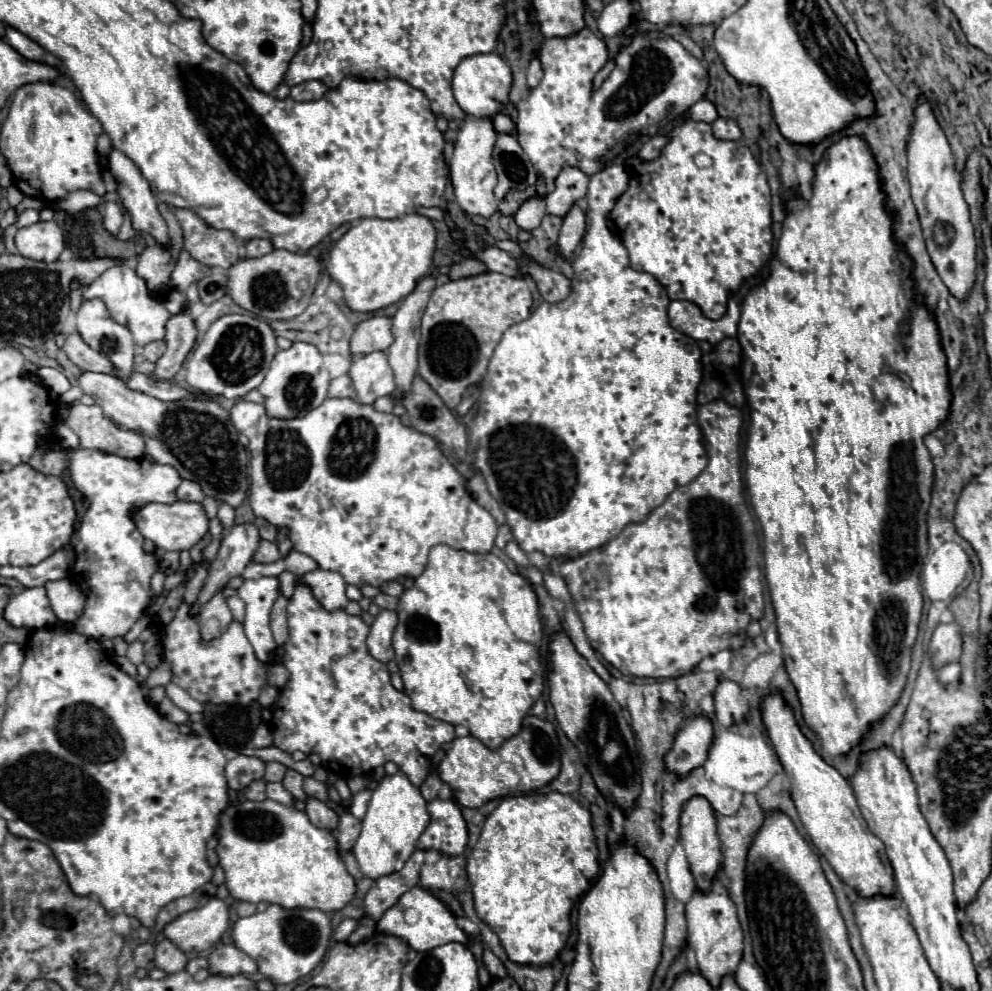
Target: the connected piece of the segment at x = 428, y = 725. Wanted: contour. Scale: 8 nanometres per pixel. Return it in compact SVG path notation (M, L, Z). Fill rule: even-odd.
M296 583L294 595L288 601L288 627L290 639L284 645L284 665L290 671L290 679L286 687L280 689L278 701L272 705L274 719L270 727L274 745L288 753L318 753L322 757L322 765L344 779L364 775L386 761L394 761L414 785L422 785L430 769L432 755L446 743L454 741L454 727L430 717L428 713L414 711L410 697L390 685L388 667L378 663L368 652L366 638L370 627L360 617L352 617L346 611L326 611L314 599L310 587L302 583Z

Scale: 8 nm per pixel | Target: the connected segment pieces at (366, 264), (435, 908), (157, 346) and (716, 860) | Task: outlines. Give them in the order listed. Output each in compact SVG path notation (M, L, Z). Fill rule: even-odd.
M408 213L400 219L360 219L358 225L350 227L332 247L328 257L330 277L344 289L346 305L354 311L378 311L400 299L404 299L416 285L416 281L426 275L432 267L432 255L436 245L436 229L432 221L420 213Z
M418 885L412 887L412 889L408 889L408 891L398 899L398 903L392 905L392 907L382 915L382 919L376 923L376 929L382 931L382 933L386 933L386 935L400 937L400 939L402 939L404 943L408 943L414 951L430 951L430 949L434 949L434 947L438 947L438 945L450 943L450 941L458 941L458 943L462 943L462 945L466 945L466 947L470 945L470 937L458 927L458 923L456 923L452 911L450 911L450 907L448 907L442 899L438 899L434 893L430 893L430 891L426 891L426 889L418 887ZM406 909L416 909L416 913L420 915L416 923L406 923L406 921L404 921Z
M154 341L154 343L148 343L148 345L142 349L142 355L144 355L148 361L158 361L164 351L166 351L166 341Z
M692 797L684 805L684 811L682 811L682 817L680 817L680 839L682 839L682 847L686 851L692 875L696 879L696 885L702 893L706 893L714 885L714 879L716 879L718 871L722 869L724 855L722 855L722 849L720 849L718 833L716 833L714 811L704 797Z

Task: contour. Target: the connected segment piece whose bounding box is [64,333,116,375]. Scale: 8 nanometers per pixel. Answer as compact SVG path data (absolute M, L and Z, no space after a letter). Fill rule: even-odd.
M70 333L66 343L64 343L64 353L68 355L68 359L80 367L82 371L92 371L92 373L106 373L106 375L116 375L114 373L114 365L98 351L90 349L82 337L78 337L78 333Z

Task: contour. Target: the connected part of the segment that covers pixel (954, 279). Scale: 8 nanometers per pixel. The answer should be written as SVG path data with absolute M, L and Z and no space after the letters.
M922 101L914 111L914 125L908 141L908 179L912 187L912 199L922 223L928 255L956 299L966 299L976 283L976 237L970 221L968 205L962 197L960 173L954 169L954 155L950 143L940 129L938 121L930 113L930 105Z

